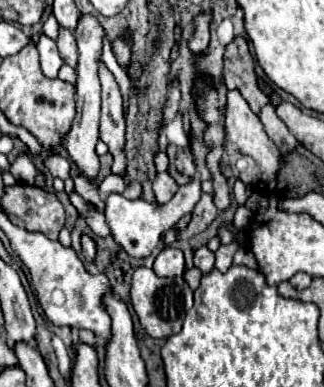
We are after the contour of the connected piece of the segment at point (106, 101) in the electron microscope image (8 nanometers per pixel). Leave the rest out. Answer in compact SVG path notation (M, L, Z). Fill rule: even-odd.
M99 61L99 79L101 79L101 141L109 145L113 155L111 171L123 175L125 171L125 117L123 117L123 95L113 73Z

